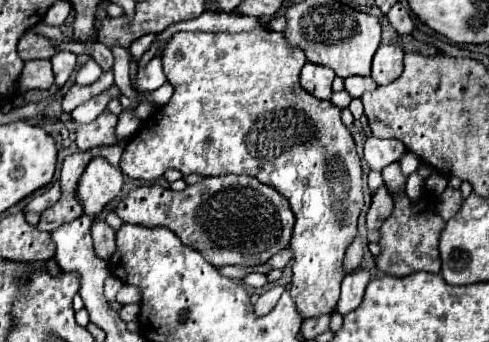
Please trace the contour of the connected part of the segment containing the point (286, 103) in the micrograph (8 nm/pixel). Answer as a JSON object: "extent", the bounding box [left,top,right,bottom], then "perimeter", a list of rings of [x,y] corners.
{"extent":[120,30,364,320],"perimeter":[[[252,30],[252,32],[214,34],[214,32],[176,32],[164,46],[162,50],[162,66],[164,66],[164,74],[168,78],[168,82],[174,86],[174,94],[170,98],[170,102],[160,108],[152,122],[144,122],[144,126],[138,130],[138,134],[134,138],[130,138],[122,158],[120,158],[120,170],[124,174],[128,174],[130,178],[138,178],[138,180],[158,180],[164,176],[166,170],[176,168],[180,170],[184,176],[188,174],[202,174],[202,176],[224,176],[224,174],[248,174],[258,178],[262,184],[268,184],[272,188],[276,188],[284,198],[288,198],[290,208],[294,212],[296,224],[294,224],[294,232],[292,232],[292,240],[290,240],[290,250],[292,250],[292,284],[290,284],[290,294],[294,298],[296,310],[300,312],[302,320],[308,318],[318,318],[326,312],[334,312],[338,296],[340,296],[340,284],[344,274],[342,262],[344,262],[344,254],[346,248],[350,246],[350,242],[356,236],[356,222],[360,216],[360,210],[364,206],[362,200],[362,168],[360,168],[360,158],[356,154],[356,144],[352,140],[352,134],[348,132],[348,128],[342,124],[340,120],[340,108],[334,106],[328,100],[318,100],[310,94],[306,94],[306,90],[302,90],[300,86],[300,70],[306,62],[306,56],[302,54],[302,50],[298,46],[292,46],[286,40],[284,32],[272,32],[272,30]]]}

